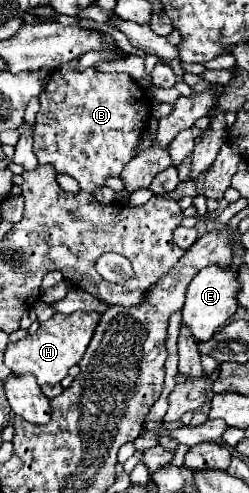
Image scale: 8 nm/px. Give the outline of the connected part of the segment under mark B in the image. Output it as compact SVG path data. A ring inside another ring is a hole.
M77 59L71 65L61 65L49 77L49 85L39 95L41 109L37 113L37 123L33 129L33 147L39 165L53 165L57 173L67 173L75 177L83 191L97 191L105 187L107 177L119 177L123 165L135 157L145 127L151 117L151 101L145 89L131 79L127 73L101 73L95 67L77 71Z

